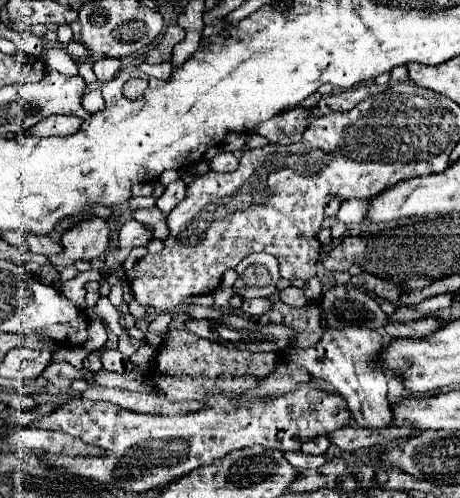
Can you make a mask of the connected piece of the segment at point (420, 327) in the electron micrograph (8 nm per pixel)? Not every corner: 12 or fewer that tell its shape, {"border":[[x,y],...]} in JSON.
{"border":[[438,318],[388,324],[392,338],[426,338],[440,328]]}

